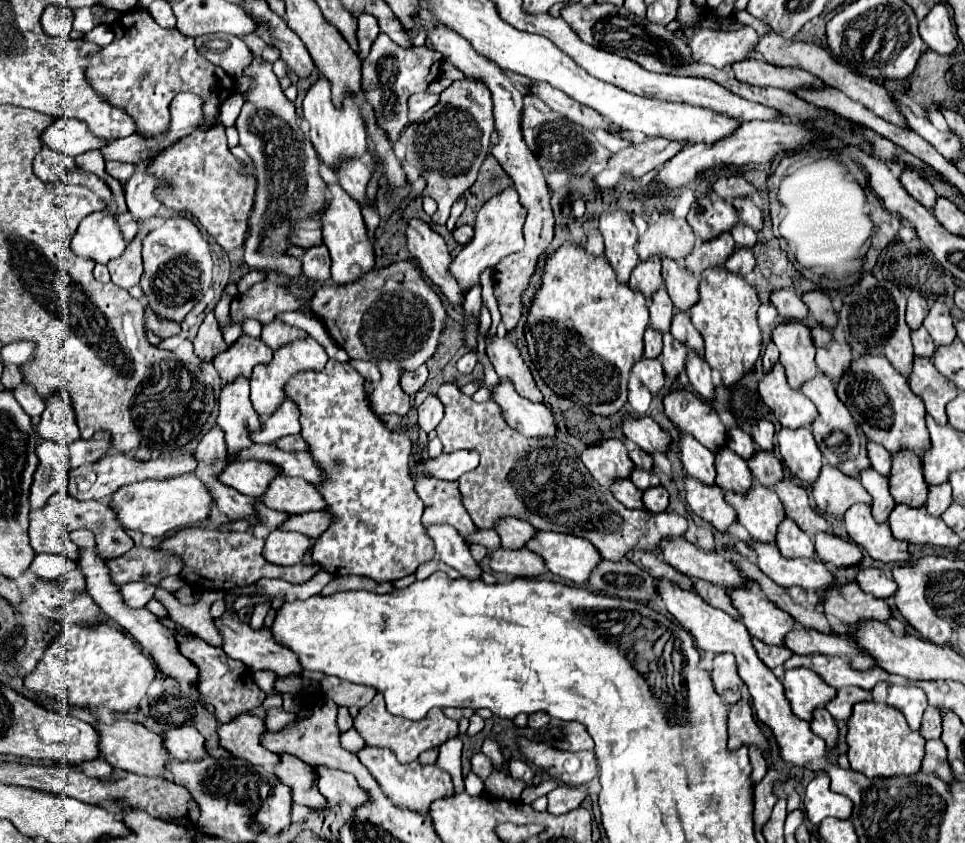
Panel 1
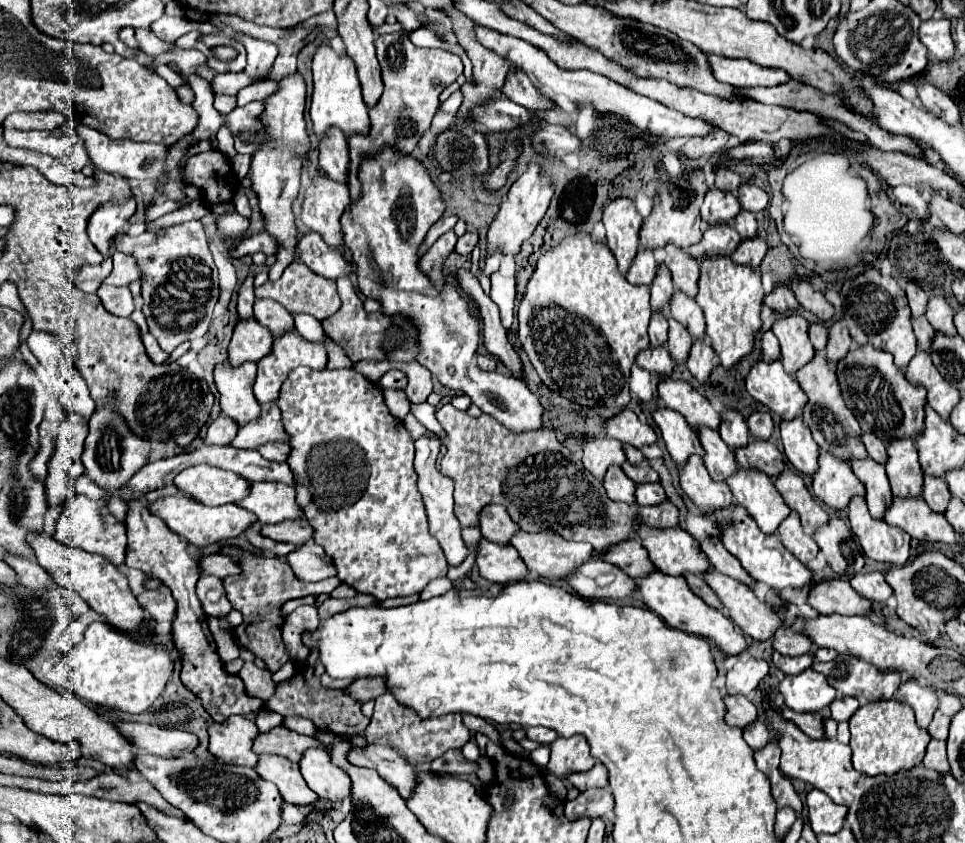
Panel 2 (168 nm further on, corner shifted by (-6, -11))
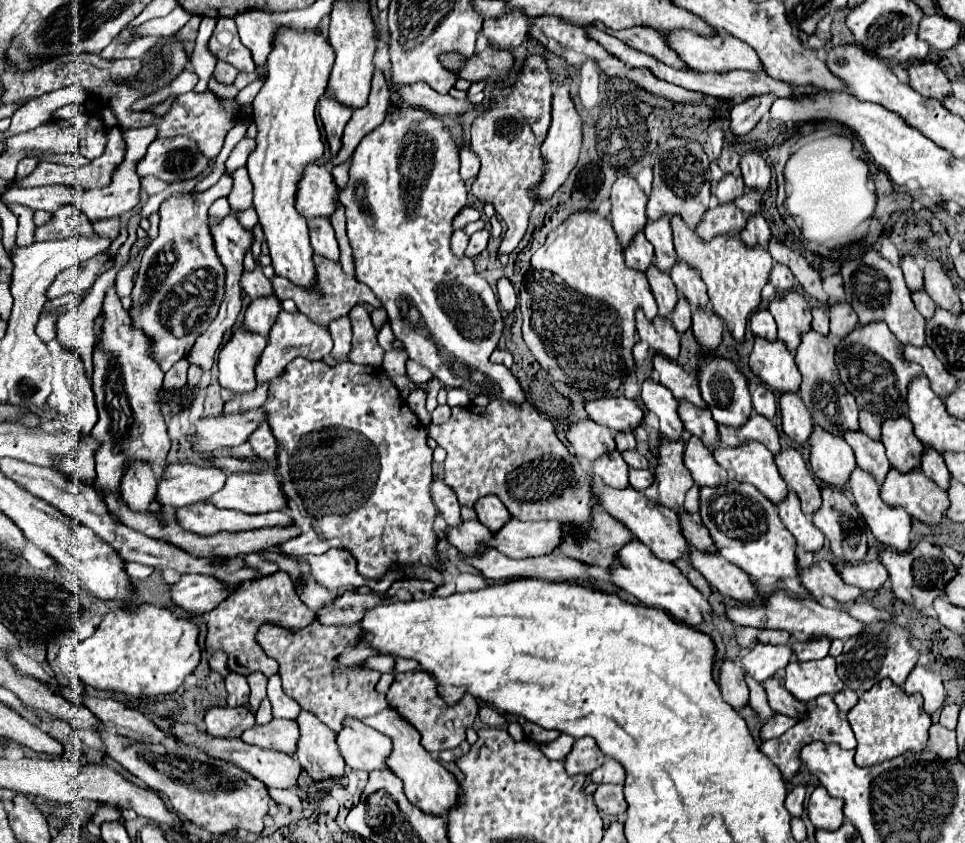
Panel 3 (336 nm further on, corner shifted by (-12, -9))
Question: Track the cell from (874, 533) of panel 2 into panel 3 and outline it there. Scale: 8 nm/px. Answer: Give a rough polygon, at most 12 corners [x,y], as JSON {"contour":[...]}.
{"contour":[[856,467],[848,487],[874,537],[910,545],[910,515],[882,501],[872,473]]}

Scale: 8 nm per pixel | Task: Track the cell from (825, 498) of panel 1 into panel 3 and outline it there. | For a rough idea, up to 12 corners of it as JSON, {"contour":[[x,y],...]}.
{"contour":[[820,425],[808,443],[810,467],[842,489],[856,469],[844,437]]}

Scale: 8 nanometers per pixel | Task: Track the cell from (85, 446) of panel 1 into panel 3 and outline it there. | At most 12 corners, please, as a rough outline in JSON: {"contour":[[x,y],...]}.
{"contour":[[106,291],[92,359],[96,481],[166,465],[164,373]]}

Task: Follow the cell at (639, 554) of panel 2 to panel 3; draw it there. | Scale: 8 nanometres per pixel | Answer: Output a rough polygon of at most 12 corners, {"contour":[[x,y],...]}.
{"contour":[[598,505],[562,523],[558,551],[608,569],[632,533]]}

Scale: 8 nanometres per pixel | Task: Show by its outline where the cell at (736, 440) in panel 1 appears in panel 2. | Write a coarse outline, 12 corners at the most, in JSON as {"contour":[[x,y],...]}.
{"contour":[[724,409],[720,437],[730,449],[748,445],[750,431],[738,411]]}

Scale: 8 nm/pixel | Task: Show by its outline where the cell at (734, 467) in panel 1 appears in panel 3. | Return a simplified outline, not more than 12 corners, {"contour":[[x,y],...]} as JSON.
{"contour":[[688,401],[678,403],[684,429],[704,441],[718,445],[718,423],[708,409]]}

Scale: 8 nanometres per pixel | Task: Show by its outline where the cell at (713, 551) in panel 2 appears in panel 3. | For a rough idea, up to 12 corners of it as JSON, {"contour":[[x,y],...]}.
{"contour":[[678,513],[684,539],[700,551],[716,551],[698,513]]}

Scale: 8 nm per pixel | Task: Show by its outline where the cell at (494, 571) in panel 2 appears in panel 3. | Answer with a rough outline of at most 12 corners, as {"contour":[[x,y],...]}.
{"contour":[[478,519],[446,527],[448,543],[476,555],[490,529]]}

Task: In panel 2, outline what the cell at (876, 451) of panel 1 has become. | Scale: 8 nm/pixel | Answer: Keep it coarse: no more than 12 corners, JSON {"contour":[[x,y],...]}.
{"contour":[[862,435],[868,455],[886,465],[888,453],[876,435]]}

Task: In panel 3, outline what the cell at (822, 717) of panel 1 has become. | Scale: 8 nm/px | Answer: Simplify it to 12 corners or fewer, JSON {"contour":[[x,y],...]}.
{"contour":[[776,677],[764,685],[772,711],[788,717],[806,717],[800,703]]}

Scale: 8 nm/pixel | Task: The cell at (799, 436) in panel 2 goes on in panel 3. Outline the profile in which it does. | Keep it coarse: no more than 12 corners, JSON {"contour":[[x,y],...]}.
{"contour":[[782,393],[784,433],[808,443],[812,417],[796,393]]}

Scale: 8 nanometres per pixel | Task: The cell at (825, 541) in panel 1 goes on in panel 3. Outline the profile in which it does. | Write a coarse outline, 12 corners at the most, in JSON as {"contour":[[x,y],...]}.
{"contour":[[822,487],[812,523],[842,563],[866,557],[868,525],[840,489]]}

